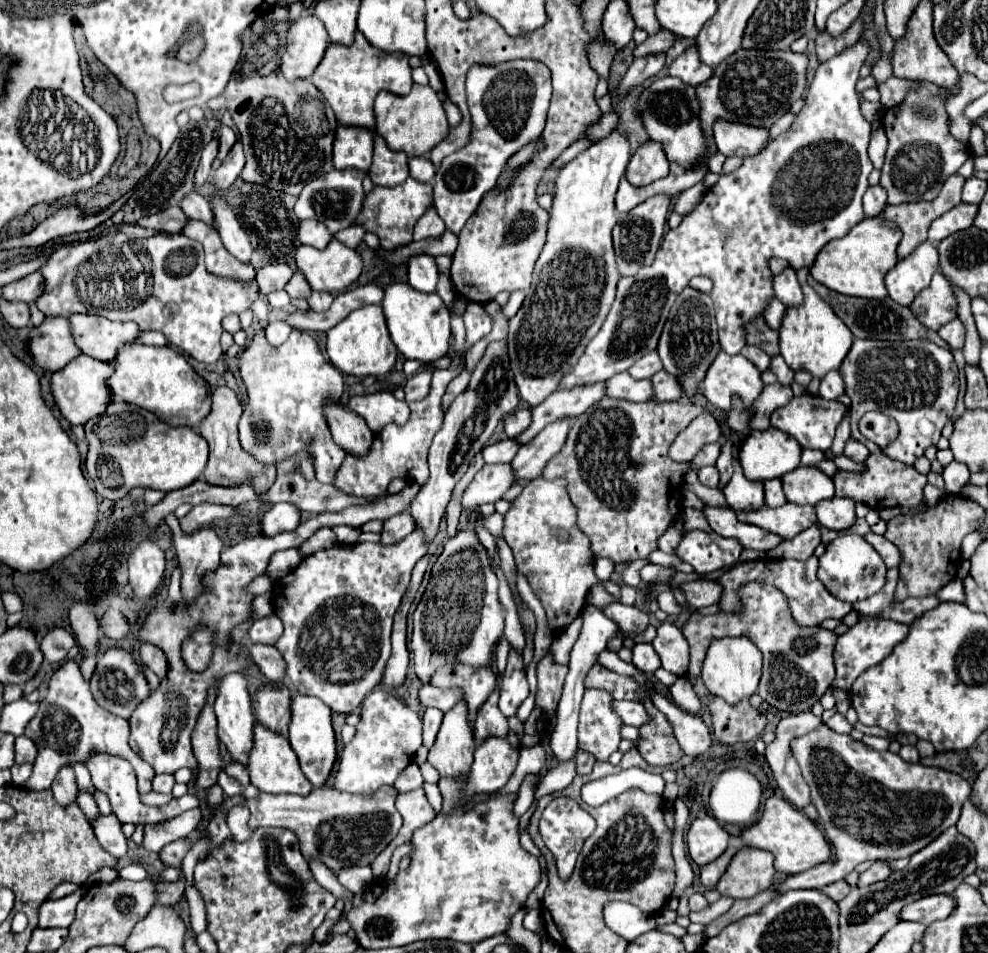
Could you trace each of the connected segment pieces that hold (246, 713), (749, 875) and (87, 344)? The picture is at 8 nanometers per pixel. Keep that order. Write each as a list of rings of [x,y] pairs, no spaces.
[[[231,673],[221,681],[217,699],[215,699],[215,715],[219,721],[219,739],[225,745],[227,753],[231,755],[233,761],[241,763],[247,767],[249,763],[249,753],[253,749],[253,727],[255,727],[255,717],[251,713],[251,701],[247,693],[247,679],[243,673]]]
[[[741,847],[731,859],[717,891],[731,899],[749,899],[771,887],[775,875],[773,855],[763,849]]]
[[[71,315],[69,321],[83,353],[111,365],[115,363],[119,347],[137,341],[141,333],[137,323],[109,321],[97,315]]]

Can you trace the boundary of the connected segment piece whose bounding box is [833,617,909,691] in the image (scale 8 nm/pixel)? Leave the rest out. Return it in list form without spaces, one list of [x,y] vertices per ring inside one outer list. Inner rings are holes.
[[[869,617],[869,619],[859,619],[853,627],[847,629],[847,633],[837,637],[835,643],[835,651],[833,651],[833,659],[835,659],[835,669],[837,669],[837,677],[835,677],[835,685],[849,691],[849,687],[853,685],[853,681],[869,667],[881,663],[897,643],[901,643],[909,633],[909,625],[891,621],[891,619],[877,619],[877,617]]]

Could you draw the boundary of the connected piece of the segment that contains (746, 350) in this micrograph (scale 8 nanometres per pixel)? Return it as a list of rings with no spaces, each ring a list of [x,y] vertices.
[[[745,345],[745,347],[741,349],[741,355],[743,355],[745,359],[749,359],[759,371],[765,371],[765,369],[769,367],[769,361],[771,361],[771,357],[765,355],[765,351],[761,351],[761,349],[753,347],[753,345]]]

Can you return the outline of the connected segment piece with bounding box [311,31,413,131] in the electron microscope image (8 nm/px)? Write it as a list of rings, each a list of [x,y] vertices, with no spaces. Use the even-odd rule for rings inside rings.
[[[359,31],[355,33],[355,41],[351,47],[331,43],[325,51],[325,59],[319,63],[313,73],[311,83],[323,93],[327,103],[331,105],[337,121],[349,127],[367,127],[375,129],[373,101],[379,91],[389,91],[393,95],[407,95],[411,91],[411,67],[405,55],[385,55],[377,51]]]

